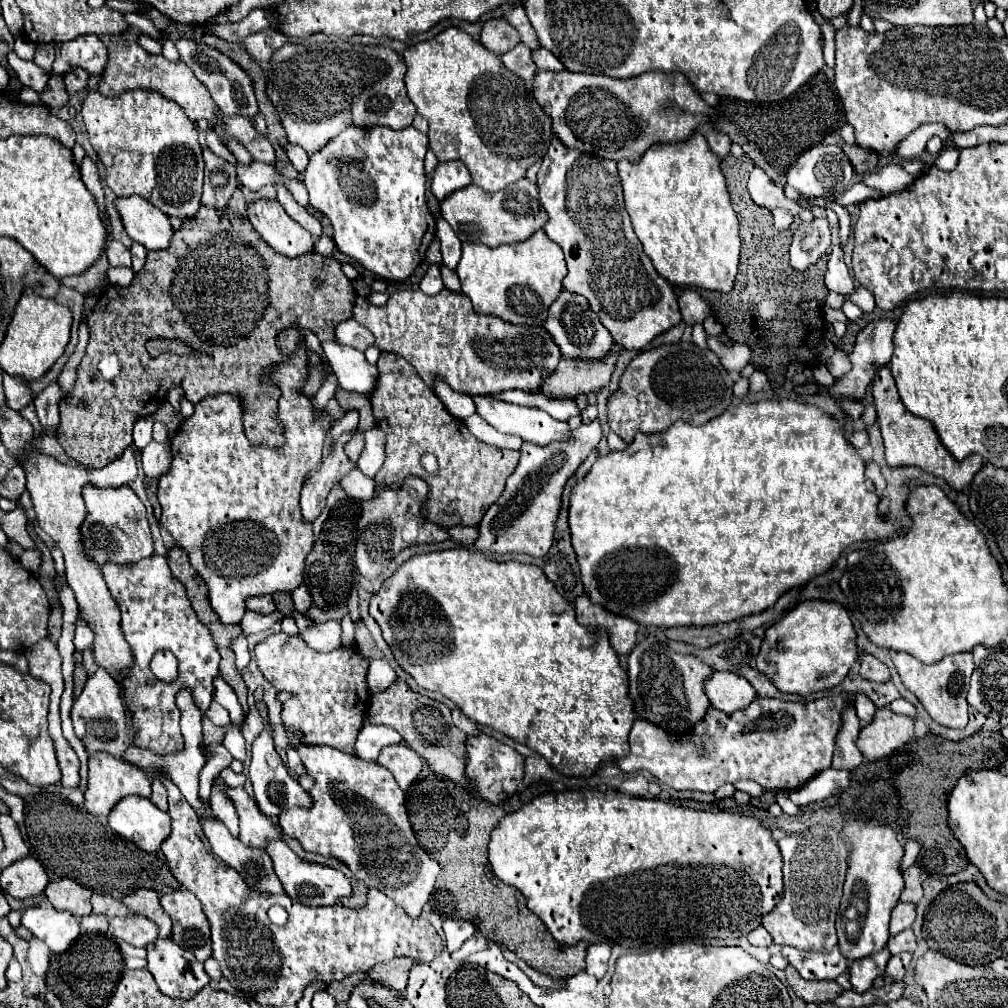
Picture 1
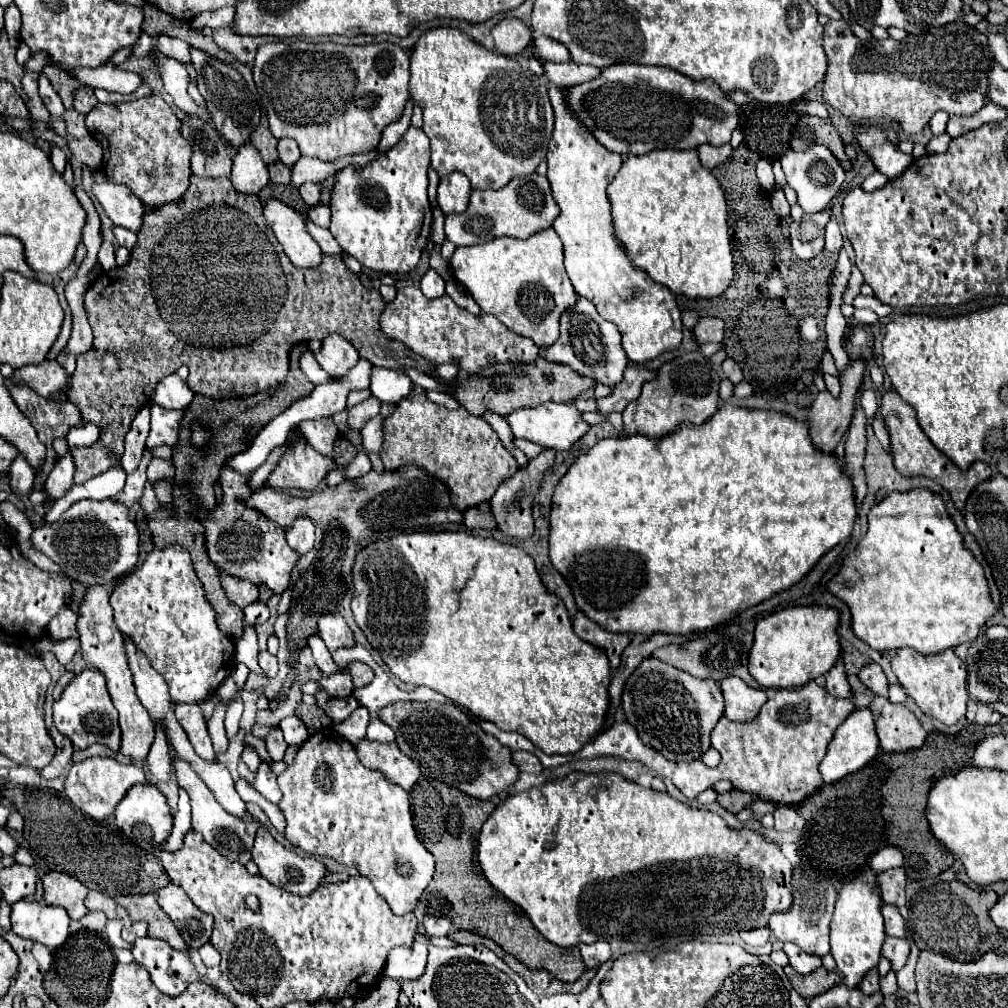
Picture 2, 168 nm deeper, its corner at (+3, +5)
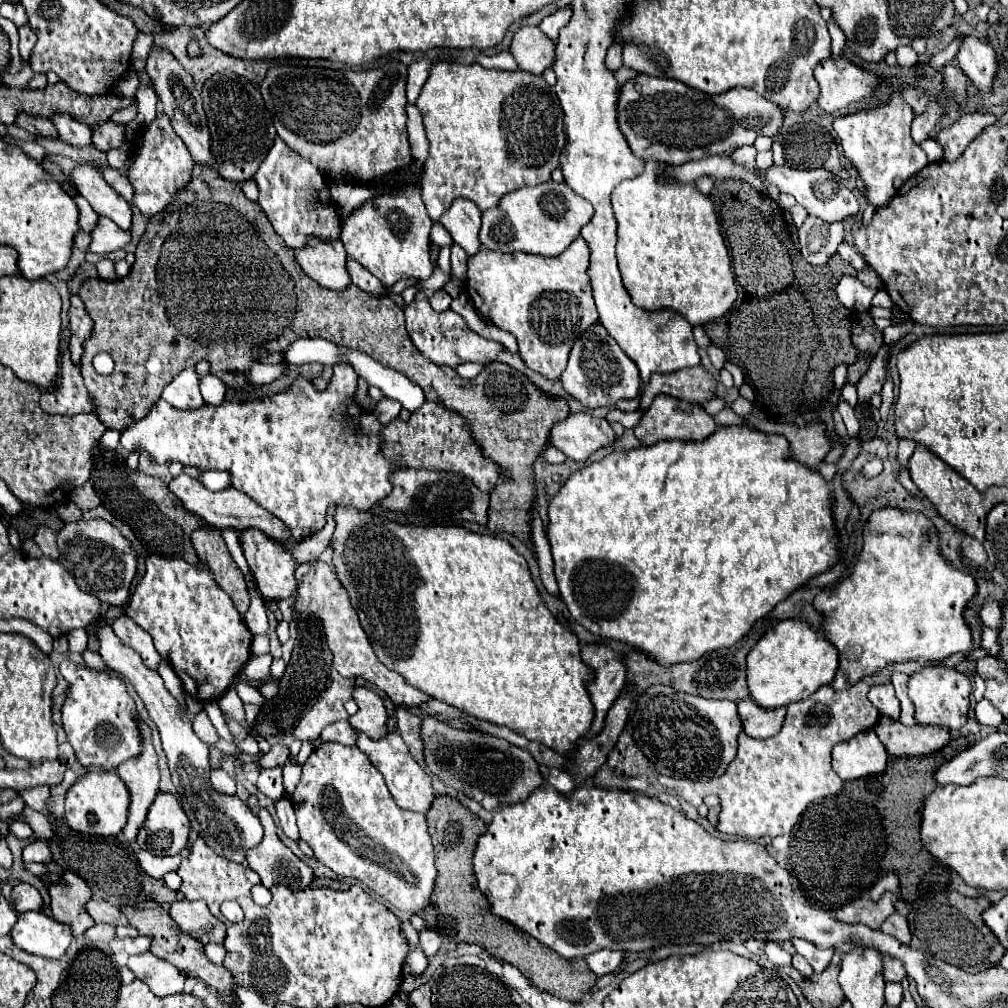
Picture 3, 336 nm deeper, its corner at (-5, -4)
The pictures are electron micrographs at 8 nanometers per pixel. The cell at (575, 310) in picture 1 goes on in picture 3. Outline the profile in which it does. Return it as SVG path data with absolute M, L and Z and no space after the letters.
M594 324L576 344L572 346L568 366L560 376L564 388L578 398L584 406L612 406L618 398L636 398L640 392L640 374L630 356L608 336L602 324Z

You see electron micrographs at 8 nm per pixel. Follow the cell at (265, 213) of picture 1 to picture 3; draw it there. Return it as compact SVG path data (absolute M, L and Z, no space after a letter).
M308 236L308 244L304 248L296 248L294 256L304 274L324 288L342 290L350 284L344 268L346 252L340 240L320 240L316 236Z

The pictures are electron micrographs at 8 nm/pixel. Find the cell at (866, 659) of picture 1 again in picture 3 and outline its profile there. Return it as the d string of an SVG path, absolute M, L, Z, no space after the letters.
M892 684L872 686L870 692L868 692L868 700L880 710L880 714L890 716L892 720L900 718L900 704L898 704L898 698L894 694L894 686Z

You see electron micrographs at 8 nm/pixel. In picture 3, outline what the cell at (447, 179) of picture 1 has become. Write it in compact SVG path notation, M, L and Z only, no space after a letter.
M454 200L448 212L444 212L444 216L440 218L440 222L444 224L444 228L448 228L456 244L460 244L468 254L476 254L480 250L480 208L476 208L472 200Z

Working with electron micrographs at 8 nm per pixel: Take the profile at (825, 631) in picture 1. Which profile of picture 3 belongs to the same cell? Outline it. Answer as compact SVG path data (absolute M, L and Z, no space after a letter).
M780 620L774 628L770 628L758 644L752 648L752 652L746 658L746 678L748 688L752 694L752 700L758 702L762 708L780 708L788 706L790 702L798 702L814 694L820 686L832 684L834 676L838 672L838 652L824 640L824 636L818 636L818 632L808 626L804 620Z

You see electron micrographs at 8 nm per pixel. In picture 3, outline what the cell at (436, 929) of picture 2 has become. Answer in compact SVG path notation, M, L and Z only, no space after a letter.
M424 928L420 932L420 946L426 952L426 956L434 956L438 952L438 948L442 946L442 942L444 942L444 936L432 928Z

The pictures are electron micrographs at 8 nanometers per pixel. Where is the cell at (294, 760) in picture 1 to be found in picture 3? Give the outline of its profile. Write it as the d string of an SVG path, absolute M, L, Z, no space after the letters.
M274 744L270 748L270 752L266 752L260 758L260 766L262 768L276 768L276 766L284 766L290 760L290 750L284 744Z

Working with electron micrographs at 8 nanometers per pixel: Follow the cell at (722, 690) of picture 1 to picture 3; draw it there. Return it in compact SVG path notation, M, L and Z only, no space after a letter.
M754 700L738 702L738 716L742 720L742 728L752 738L770 738L774 736L784 722L786 708L762 708Z

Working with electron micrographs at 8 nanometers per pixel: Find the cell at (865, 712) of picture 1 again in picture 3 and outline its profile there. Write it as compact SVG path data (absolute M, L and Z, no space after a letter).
M874 730L858 732L854 738L834 746L832 768L840 780L858 780L886 770L888 752Z

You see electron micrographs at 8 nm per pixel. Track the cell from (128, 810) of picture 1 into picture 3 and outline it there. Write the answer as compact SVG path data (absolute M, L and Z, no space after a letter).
M158 792L152 802L144 828L136 836L136 844L156 856L174 856L186 848L190 820L184 814L178 798L168 792Z

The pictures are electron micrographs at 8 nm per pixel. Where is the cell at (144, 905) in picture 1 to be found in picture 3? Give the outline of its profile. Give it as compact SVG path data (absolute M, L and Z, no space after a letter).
M146 900L146 902L140 902L136 906L122 906L122 912L128 918L130 926L134 926L140 934L144 934L144 936L148 936L152 940L152 946L150 946L150 952L152 954L156 954L158 958L174 964L180 972L204 980L212 990L220 992L222 996L230 996L230 992L234 988L234 980L232 980L230 972L224 966L212 964L206 958L202 944L196 942L194 938L186 936L176 924L172 924L172 918L168 916L168 906L160 906L154 900Z

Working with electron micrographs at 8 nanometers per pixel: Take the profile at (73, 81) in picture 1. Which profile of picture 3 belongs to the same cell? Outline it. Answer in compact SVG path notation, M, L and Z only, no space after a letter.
M106 120L92 126L92 144L104 152L108 152L110 148L120 148L124 140L126 140L126 126L122 124Z

